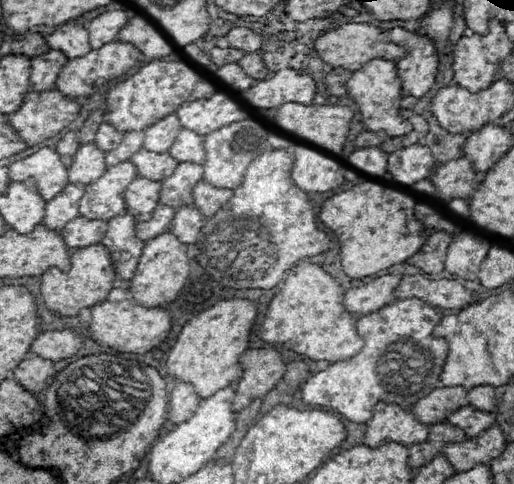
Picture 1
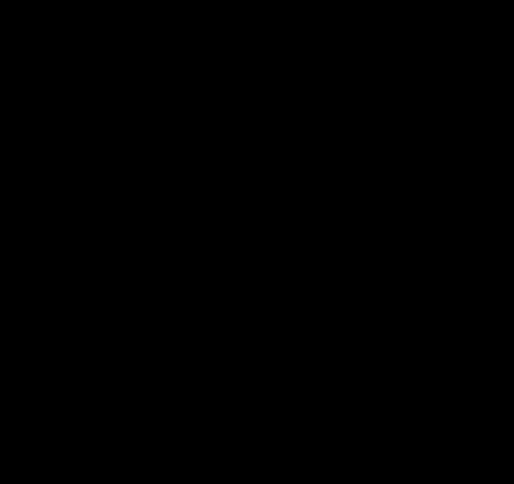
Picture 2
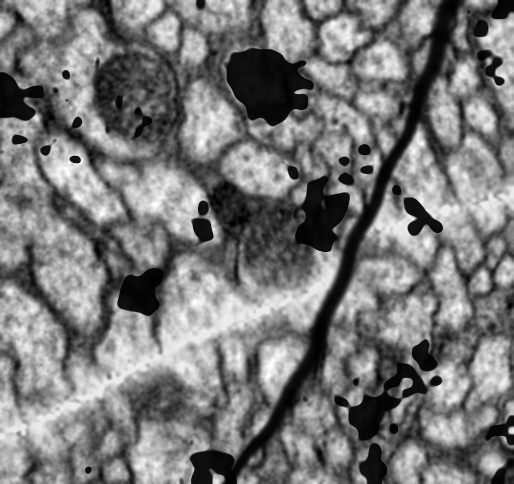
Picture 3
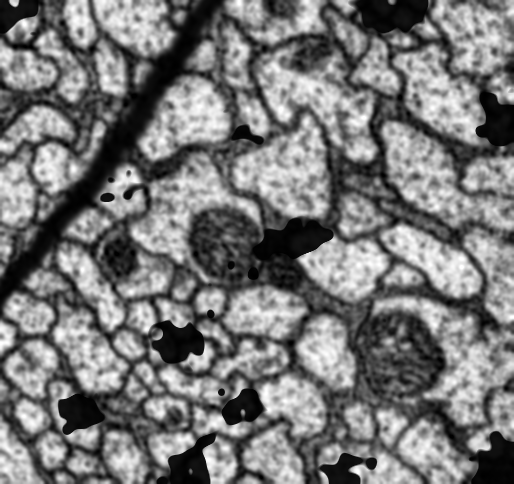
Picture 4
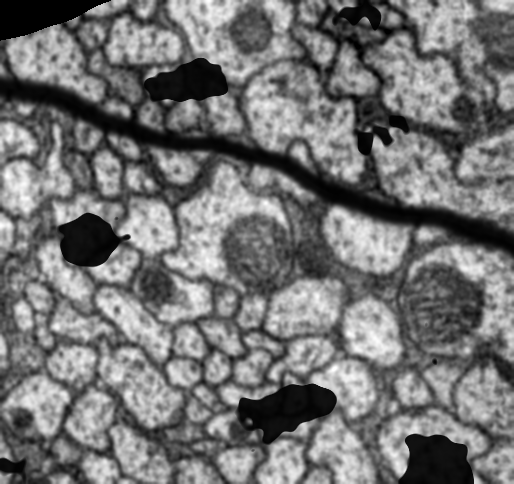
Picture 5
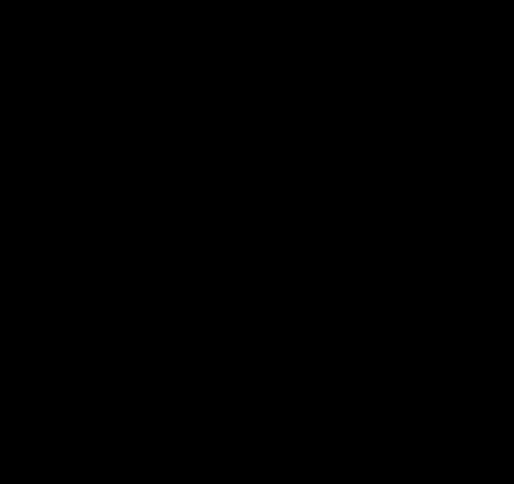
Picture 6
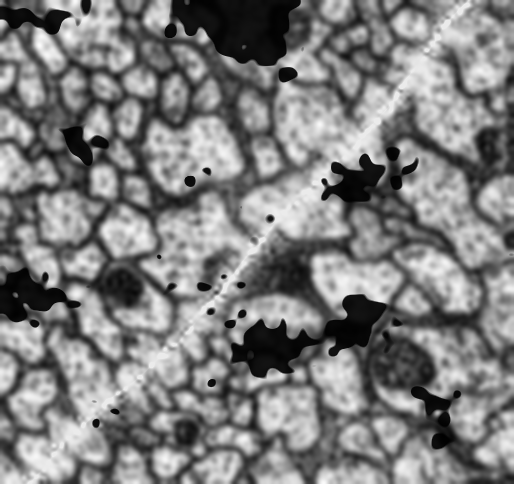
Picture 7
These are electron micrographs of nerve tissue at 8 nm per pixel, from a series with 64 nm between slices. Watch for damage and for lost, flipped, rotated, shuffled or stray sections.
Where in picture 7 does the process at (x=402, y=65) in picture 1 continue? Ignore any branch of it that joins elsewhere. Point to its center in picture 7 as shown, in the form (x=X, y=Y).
(x=0, y=124)

